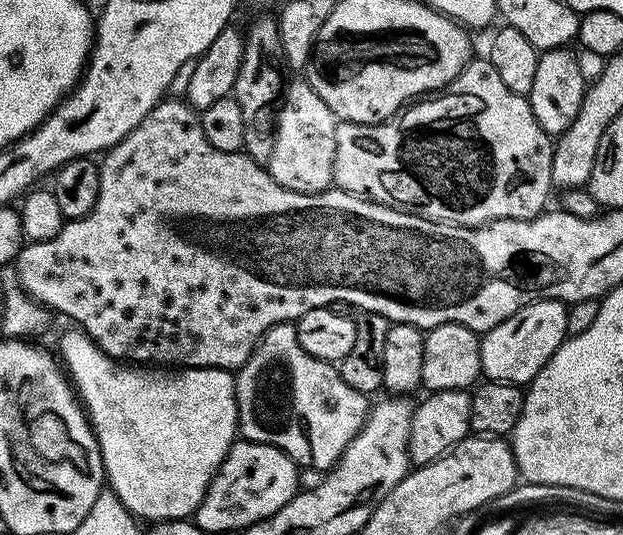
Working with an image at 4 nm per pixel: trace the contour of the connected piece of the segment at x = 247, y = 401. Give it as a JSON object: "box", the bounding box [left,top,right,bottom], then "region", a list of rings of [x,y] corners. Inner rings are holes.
{"box":[234,323,368,469],"region":[[[293,323],[277,324],[262,335],[246,363],[237,369],[234,397],[238,403],[238,432],[257,444],[275,444],[303,469],[333,468],[352,438],[356,438],[358,431],[365,426],[368,415],[367,393],[352,390],[333,363],[309,356],[304,346],[300,346],[298,330]]]}

